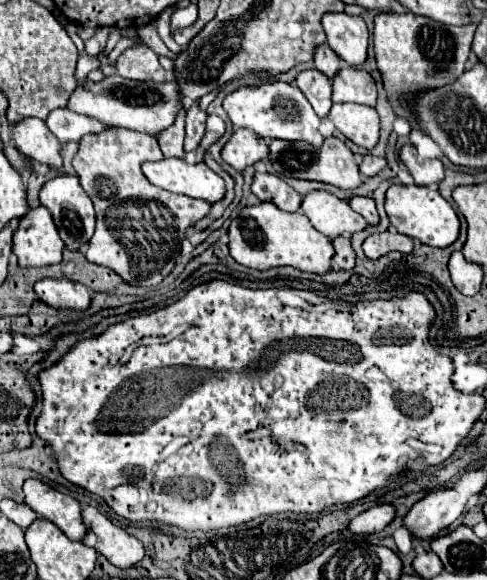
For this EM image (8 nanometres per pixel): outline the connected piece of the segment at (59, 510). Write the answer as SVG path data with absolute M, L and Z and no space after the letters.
M28 479L24 483L24 495L26 505L34 509L40 517L52 521L68 539L80 541L84 537L86 527L80 515L82 509L74 497L52 489L40 479Z

